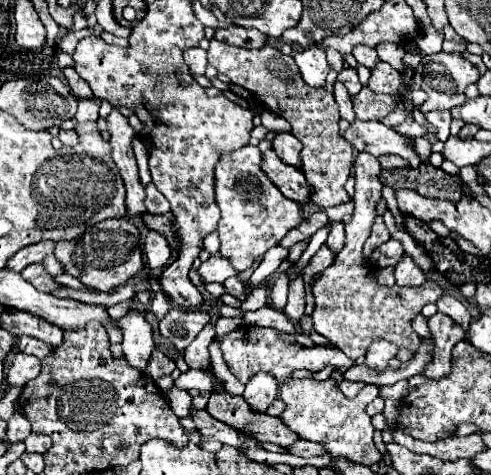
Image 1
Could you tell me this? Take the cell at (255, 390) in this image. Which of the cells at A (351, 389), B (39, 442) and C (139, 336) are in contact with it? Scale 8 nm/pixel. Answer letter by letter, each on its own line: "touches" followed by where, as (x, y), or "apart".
A: apart
B: apart
C: apart

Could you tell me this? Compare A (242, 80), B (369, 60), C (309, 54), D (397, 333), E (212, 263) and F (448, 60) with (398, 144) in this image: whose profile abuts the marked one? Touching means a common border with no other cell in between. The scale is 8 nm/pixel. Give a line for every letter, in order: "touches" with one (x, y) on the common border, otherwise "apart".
A: touches (349, 143)
B: apart
C: apart
D: touches (367, 152)
E: apart
F: apart

